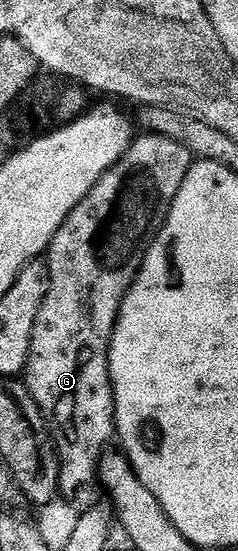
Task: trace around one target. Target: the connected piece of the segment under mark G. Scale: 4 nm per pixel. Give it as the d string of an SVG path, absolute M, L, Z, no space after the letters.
M136 135L118 162L95 183L85 198L81 198L69 218L65 218L47 247L47 293L33 326L25 383L51 430L51 440L59 456L60 493L79 492L90 480L92 483L99 471L99 459L110 445L107 443L116 439L115 395L111 385L111 363L107 357L111 351L111 336L125 294L139 273L155 235L163 229L163 221L192 163L192 154L185 150L185 146L164 136Z

